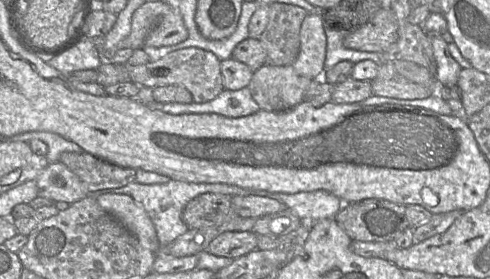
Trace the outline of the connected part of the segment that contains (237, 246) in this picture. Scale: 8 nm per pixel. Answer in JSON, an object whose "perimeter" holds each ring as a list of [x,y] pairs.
{"perimeter":[[[221,230],[209,244],[207,252],[219,257],[237,259],[257,249],[258,237],[253,231]]]}

